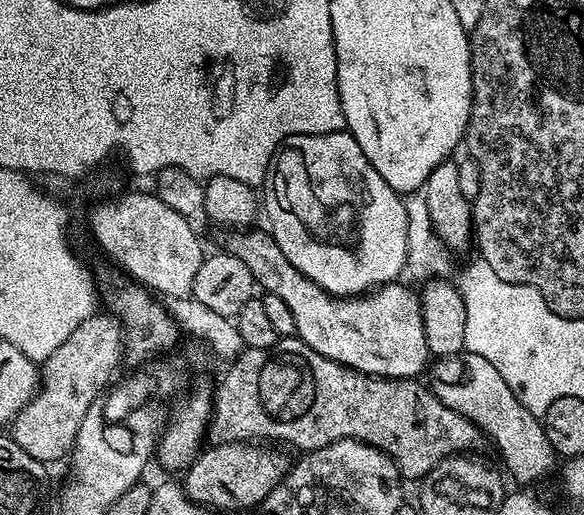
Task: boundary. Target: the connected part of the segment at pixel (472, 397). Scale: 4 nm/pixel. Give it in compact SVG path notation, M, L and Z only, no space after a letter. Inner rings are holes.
M462 351L450 357L438 357L432 362L433 382L431 388L444 405L451 407L459 415L463 415L471 423L475 423L486 438L497 444L501 457L505 460L504 472L518 481L518 486L529 487L532 481L545 477L553 469L555 452L545 434L542 418L519 403L519 399L503 383L503 375L483 359L483 355L475 355Z

